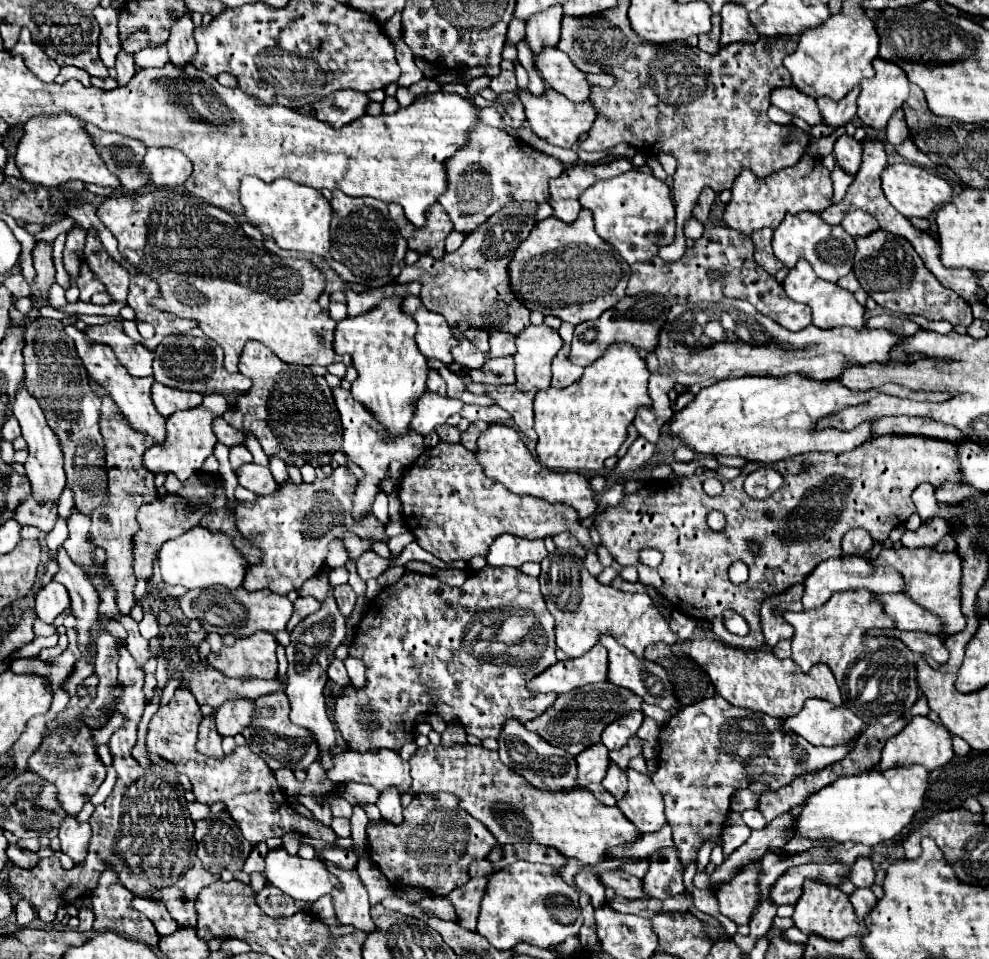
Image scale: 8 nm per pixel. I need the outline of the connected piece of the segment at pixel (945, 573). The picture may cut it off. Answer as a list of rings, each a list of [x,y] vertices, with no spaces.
[[[924,547],[924,549],[884,549],[880,557],[874,561],[874,565],[890,565],[894,567],[902,579],[904,579],[904,593],[918,603],[922,609],[932,613],[942,621],[940,637],[954,635],[966,627],[966,621],[960,611],[960,575],[962,575],[962,559],[952,553],[938,553],[936,549]]]

